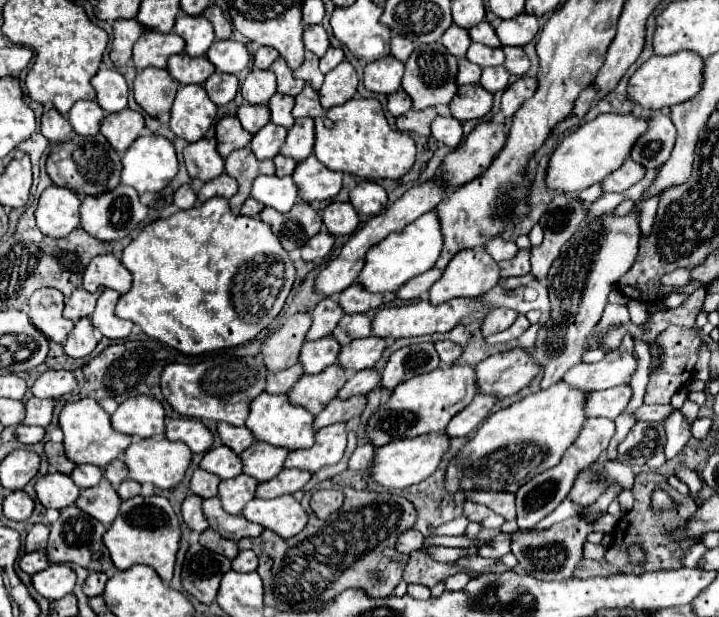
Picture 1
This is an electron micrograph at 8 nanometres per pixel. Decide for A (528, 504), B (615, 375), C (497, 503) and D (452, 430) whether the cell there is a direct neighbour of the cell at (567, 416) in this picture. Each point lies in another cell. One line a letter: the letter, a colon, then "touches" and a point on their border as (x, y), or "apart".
A: touches (554, 464)
B: touches (573, 387)
C: touches (489, 490)
D: touches (482, 422)

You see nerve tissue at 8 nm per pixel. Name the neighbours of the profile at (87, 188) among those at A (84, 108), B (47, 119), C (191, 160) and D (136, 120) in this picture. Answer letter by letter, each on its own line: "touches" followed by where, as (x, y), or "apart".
A: touches (86, 135)
B: touches (65, 142)
C: apart
D: touches (110, 144)

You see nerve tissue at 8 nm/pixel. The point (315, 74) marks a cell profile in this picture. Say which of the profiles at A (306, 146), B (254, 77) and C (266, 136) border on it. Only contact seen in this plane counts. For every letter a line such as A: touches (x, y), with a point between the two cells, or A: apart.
A: apart
B: apart
C: apart

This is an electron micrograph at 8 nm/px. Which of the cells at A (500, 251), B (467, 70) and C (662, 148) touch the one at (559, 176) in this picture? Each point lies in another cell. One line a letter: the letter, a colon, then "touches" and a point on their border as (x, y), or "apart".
A: apart
B: apart
C: touches (637, 136)

